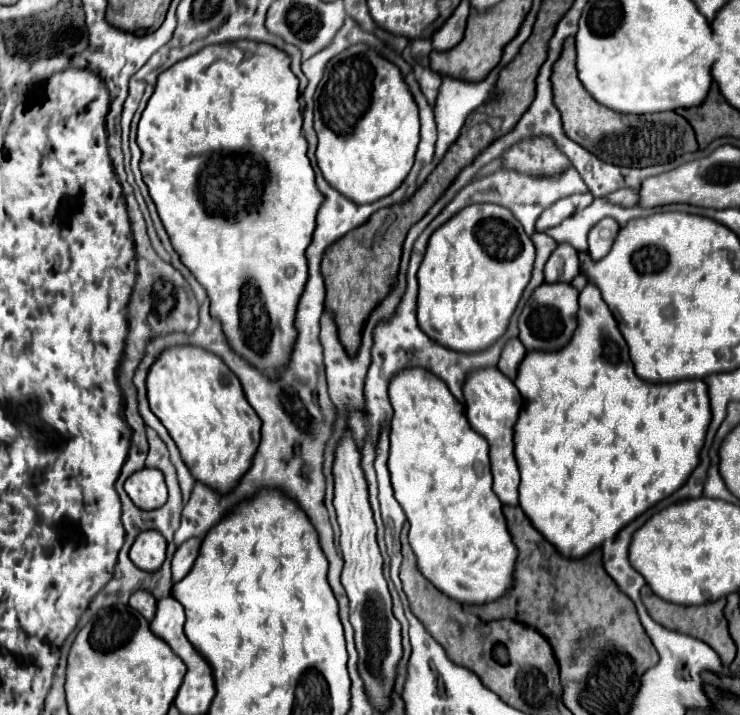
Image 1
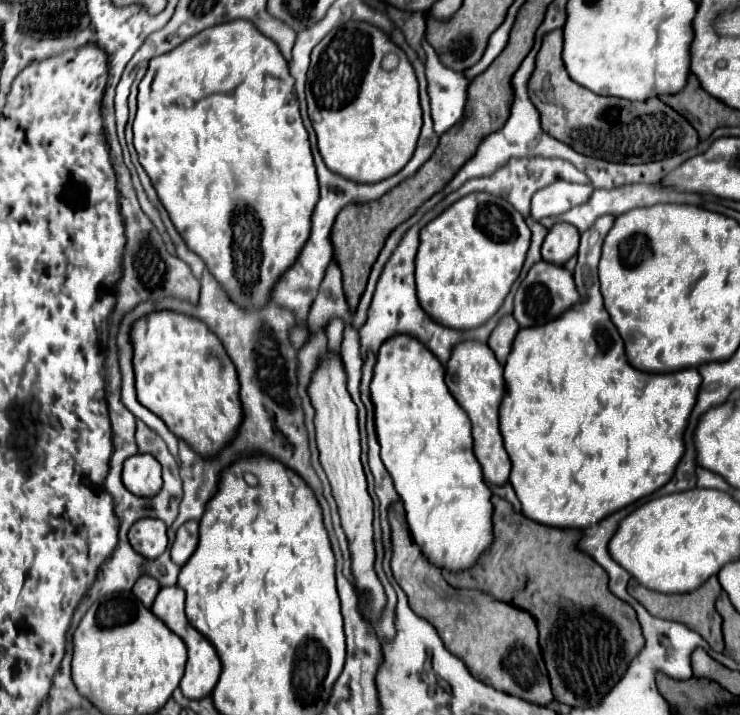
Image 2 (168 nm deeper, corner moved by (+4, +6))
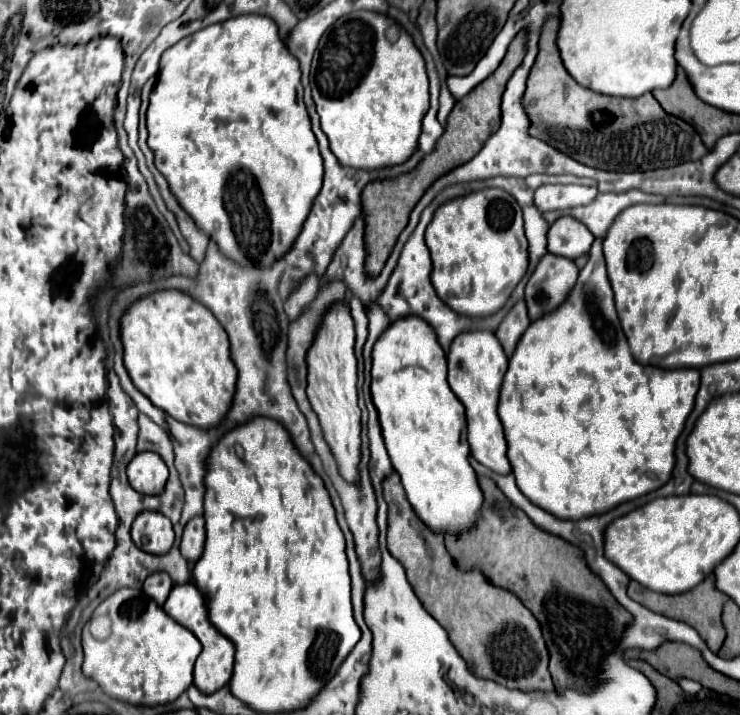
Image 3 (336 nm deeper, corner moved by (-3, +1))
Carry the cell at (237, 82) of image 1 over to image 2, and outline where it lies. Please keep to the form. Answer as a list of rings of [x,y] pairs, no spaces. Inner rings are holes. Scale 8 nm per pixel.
[[[234,20],[234,22],[220,24],[220,26],[212,26],[212,30],[204,30],[202,34],[196,34],[194,38],[186,40],[172,52],[152,58],[148,72],[140,82],[138,112],[134,118],[134,148],[138,152],[138,160],[140,160],[142,168],[150,176],[152,186],[156,188],[158,198],[160,198],[162,206],[166,208],[178,234],[182,236],[186,246],[204,260],[206,268],[218,280],[218,284],[222,286],[226,296],[232,298],[232,302],[236,302],[236,306],[240,306],[242,310],[264,308],[270,302],[274,284],[298,260],[306,240],[310,238],[312,212],[320,198],[316,168],[314,168],[310,142],[308,142],[308,132],[302,124],[298,100],[296,100],[296,92],[294,92],[294,78],[290,76],[288,62],[280,54],[278,46],[270,38],[260,34],[252,26],[252,22]]]

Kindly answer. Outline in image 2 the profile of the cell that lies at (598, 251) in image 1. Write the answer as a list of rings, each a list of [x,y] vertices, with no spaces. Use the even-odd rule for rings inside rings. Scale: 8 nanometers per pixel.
[[[612,215],[600,216],[590,230],[586,230],[580,238],[578,248],[578,264],[574,270],[573,278],[578,286],[580,295],[579,302],[574,305],[566,314],[556,318],[554,322],[548,322],[544,326],[536,328],[522,328],[516,334],[516,342],[512,346],[512,354],[508,356],[508,362],[504,366],[504,380],[506,380],[506,396],[500,404],[500,430],[504,438],[506,452],[510,454],[512,460],[512,474],[510,474],[510,484],[514,486],[518,500],[522,504],[524,516],[528,516],[534,522],[554,526],[554,528],[578,528],[584,530],[584,526],[596,526],[596,522],[604,520],[608,514],[656,492],[662,488],[670,478],[674,476],[674,470],[678,462],[684,456],[684,432],[688,426],[688,418],[692,412],[692,406],[696,404],[696,390],[700,390],[700,372],[696,368],[684,368],[678,372],[668,372],[668,374],[646,374],[636,368],[632,368],[626,362],[624,354],[624,344],[622,338],[612,324],[608,312],[604,310],[602,304],[602,294],[600,294],[600,282],[598,277],[598,265],[601,258],[602,244],[604,238],[614,224],[615,217]]]

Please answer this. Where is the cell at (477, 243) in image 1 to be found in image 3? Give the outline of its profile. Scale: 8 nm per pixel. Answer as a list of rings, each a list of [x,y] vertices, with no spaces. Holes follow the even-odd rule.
[[[487,187],[443,203],[425,231],[431,251],[431,283],[453,311],[461,315],[493,315],[505,305],[527,271],[527,237],[521,207],[503,189]]]

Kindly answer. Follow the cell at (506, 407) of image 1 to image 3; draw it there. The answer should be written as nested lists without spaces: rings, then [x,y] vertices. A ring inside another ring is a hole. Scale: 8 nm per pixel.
[[[465,331],[455,337],[455,343],[449,347],[449,385],[467,411],[467,441],[471,455],[485,467],[495,473],[511,473],[507,459],[507,443],[503,437],[503,427],[497,415],[497,401],[503,375],[507,371],[507,355],[491,331]]]

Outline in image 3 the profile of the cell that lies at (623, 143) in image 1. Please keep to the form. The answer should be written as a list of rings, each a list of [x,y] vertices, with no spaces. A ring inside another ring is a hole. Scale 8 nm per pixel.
[[[545,19],[539,37],[539,55],[527,79],[523,109],[531,121],[529,135],[537,137],[571,159],[607,171],[647,171],[697,161],[707,153],[697,131],[665,113],[651,93],[641,97],[609,97],[581,87],[561,63],[555,45],[559,19]]]

